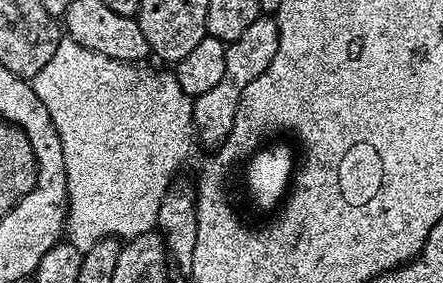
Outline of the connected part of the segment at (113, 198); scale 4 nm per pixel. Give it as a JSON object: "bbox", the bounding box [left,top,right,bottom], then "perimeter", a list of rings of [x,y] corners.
{"bbox":[31,38,195,254],"perimeter":[[[65,38],[55,50],[55,54],[51,54],[47,66],[43,66],[43,70],[39,70],[39,74],[35,74],[35,78],[31,82],[39,102],[43,102],[43,106],[47,106],[47,114],[51,114],[51,122],[55,126],[55,130],[59,134],[59,142],[63,146],[63,166],[67,174],[67,194],[69,195],[69,207],[65,213],[65,232],[68,243],[76,246],[82,254],[91,250],[91,246],[95,246],[97,240],[120,238],[122,241],[128,242],[134,236],[142,236],[144,232],[154,231],[161,199],[169,191],[170,184],[174,183],[176,176],[173,175],[180,170],[181,163],[188,158],[189,151],[192,150],[193,144],[195,145],[194,97],[188,96],[182,90],[172,71],[156,72],[153,68],[144,68],[145,66],[141,62],[126,62],[107,58],[107,54],[87,50],[87,46],[79,46],[79,42]]]}

